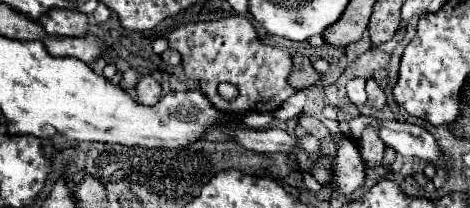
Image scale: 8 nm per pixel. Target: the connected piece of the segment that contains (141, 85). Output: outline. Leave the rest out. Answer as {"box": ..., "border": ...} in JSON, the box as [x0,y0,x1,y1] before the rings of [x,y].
{"box":[135,74,161,106],"border":[[[141,74],[135,90],[137,90],[137,102],[139,102],[139,104],[153,106],[153,104],[159,102],[161,88],[159,88],[159,82],[157,82],[155,78],[151,78],[151,76],[147,76],[147,74]]]}

